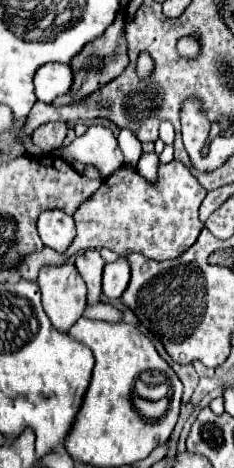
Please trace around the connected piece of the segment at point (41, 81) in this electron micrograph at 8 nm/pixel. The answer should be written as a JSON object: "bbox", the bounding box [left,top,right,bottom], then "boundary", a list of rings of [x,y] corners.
{"bbox":[34,64,72,104],"boundary":[[[44,64],[34,74],[34,88],[36,98],[40,102],[50,104],[56,96],[62,96],[68,92],[68,86],[72,84],[72,70],[68,64]]]}

